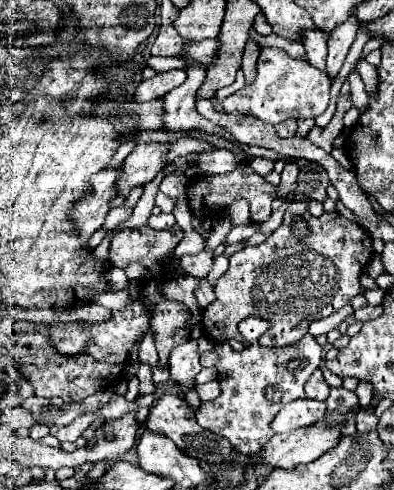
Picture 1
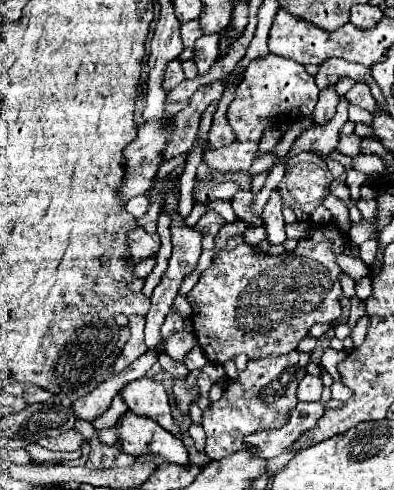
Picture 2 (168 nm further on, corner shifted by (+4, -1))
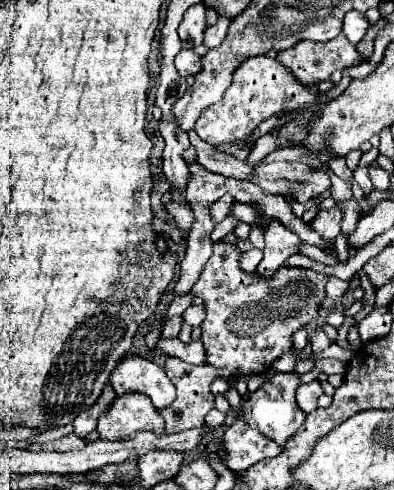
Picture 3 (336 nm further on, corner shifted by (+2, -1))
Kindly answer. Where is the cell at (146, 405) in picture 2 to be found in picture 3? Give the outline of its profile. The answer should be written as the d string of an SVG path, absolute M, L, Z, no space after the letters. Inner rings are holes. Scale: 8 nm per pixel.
M126 354L120 360L120 366L112 370L108 382L116 394L142 392L150 396L158 410L170 406L170 402L176 398L176 388L172 386L164 368L138 354Z

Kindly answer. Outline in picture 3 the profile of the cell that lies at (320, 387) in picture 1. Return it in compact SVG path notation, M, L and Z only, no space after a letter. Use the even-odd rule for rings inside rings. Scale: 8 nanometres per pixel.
M312 380L310 384L300 384L296 390L296 402L298 402L300 410L304 414L310 414L312 410L316 410L318 408L316 402L318 402L320 394L324 394L324 390L318 380Z

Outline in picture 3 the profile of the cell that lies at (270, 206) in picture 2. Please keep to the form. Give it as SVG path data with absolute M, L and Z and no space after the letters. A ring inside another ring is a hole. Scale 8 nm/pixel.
M270 220L264 240L264 258L256 270L256 274L262 278L272 278L272 274L276 274L276 270L282 268L290 256L300 254L300 246L304 244L304 240L298 234L290 232L276 220Z

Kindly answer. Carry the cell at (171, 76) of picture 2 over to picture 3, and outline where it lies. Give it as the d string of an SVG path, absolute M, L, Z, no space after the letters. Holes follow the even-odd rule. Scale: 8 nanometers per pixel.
M180 50L176 56L176 68L182 76L196 76L200 72L200 56L194 50Z

